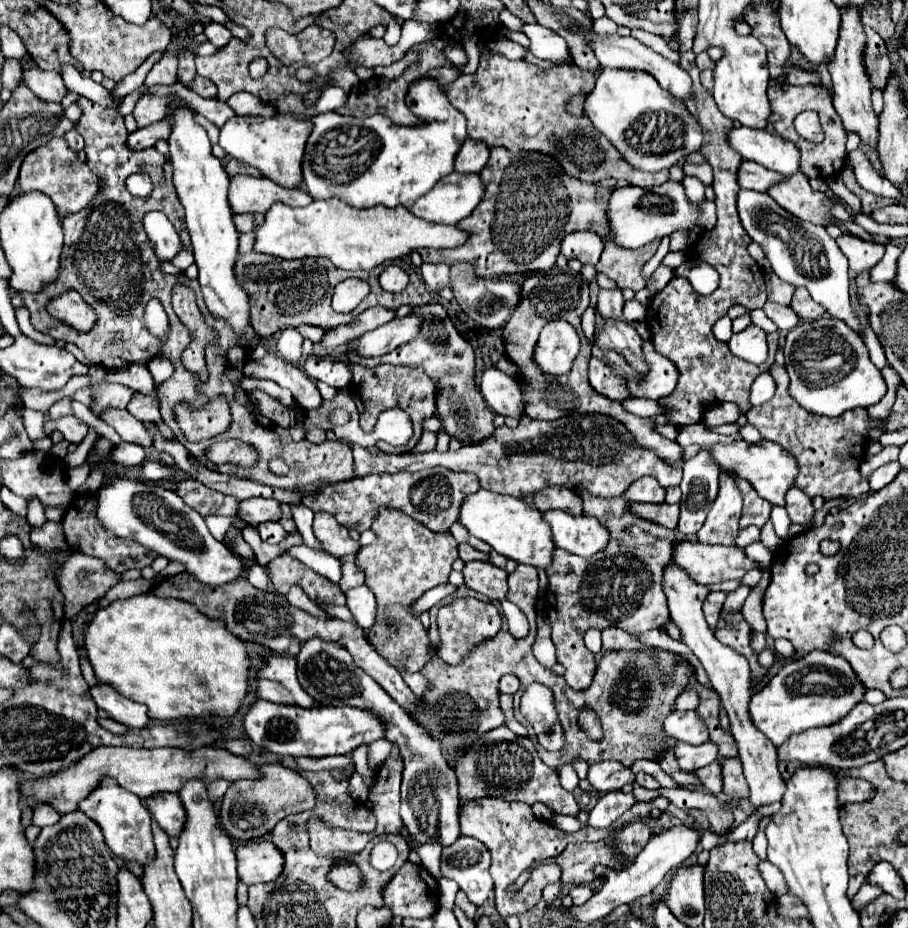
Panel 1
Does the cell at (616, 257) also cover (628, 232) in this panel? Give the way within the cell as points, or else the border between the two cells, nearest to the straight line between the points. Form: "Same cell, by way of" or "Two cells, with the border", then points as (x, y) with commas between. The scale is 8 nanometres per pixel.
Two cells, with the border (605, 245), (607, 245), (608, 243), (613, 243), (617, 246), (620, 246), (621, 248), (638, 249), (653, 242), (654, 240), (661, 239)

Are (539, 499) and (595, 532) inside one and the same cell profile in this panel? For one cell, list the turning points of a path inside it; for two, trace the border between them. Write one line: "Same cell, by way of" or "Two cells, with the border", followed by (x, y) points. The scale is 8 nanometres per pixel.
Two cells, with the border (543, 512), (552, 509), (559, 509), (564, 510), (565, 512), (572, 514), (573, 516), (582, 515)

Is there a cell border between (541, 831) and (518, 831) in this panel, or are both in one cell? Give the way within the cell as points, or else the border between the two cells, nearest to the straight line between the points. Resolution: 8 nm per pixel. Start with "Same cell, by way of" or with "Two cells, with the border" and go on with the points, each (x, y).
Same cell, by way of (529, 832)

